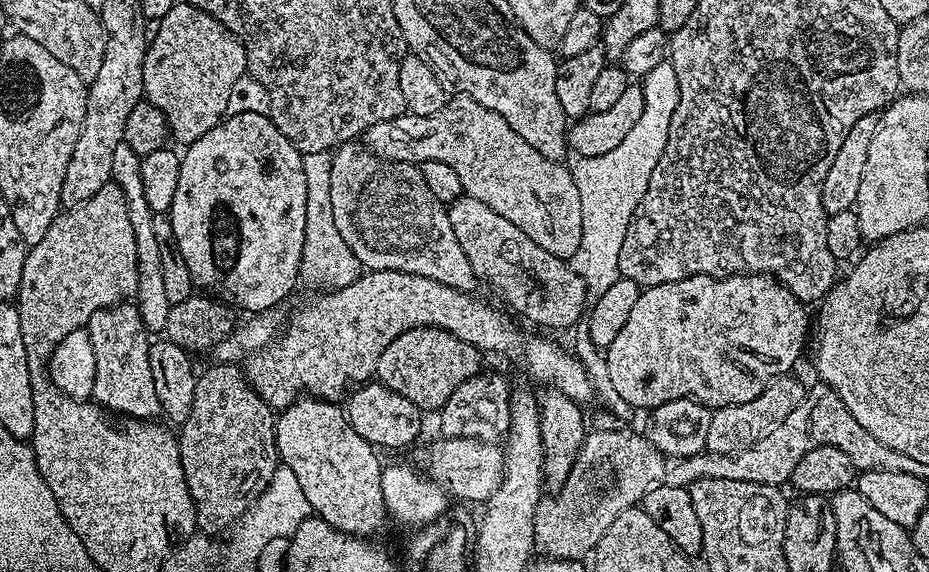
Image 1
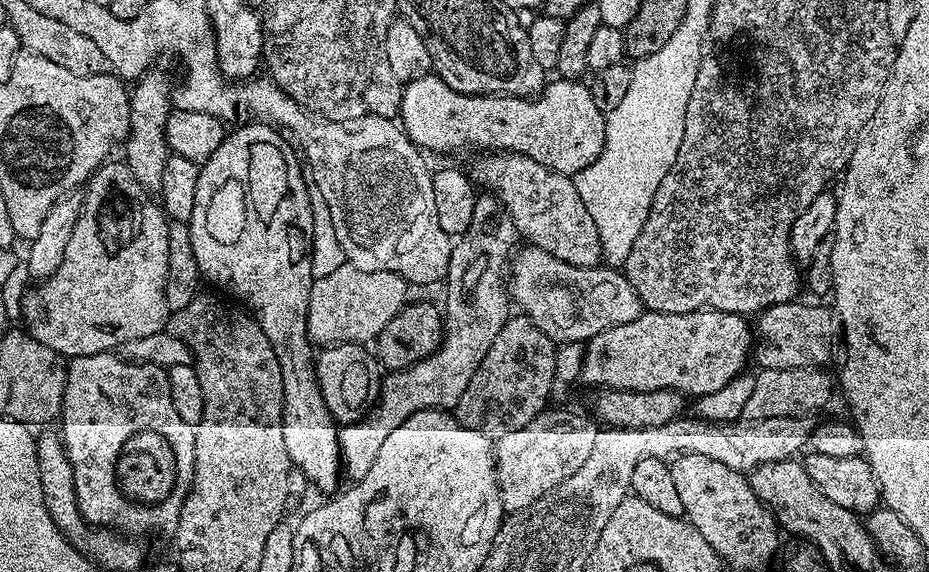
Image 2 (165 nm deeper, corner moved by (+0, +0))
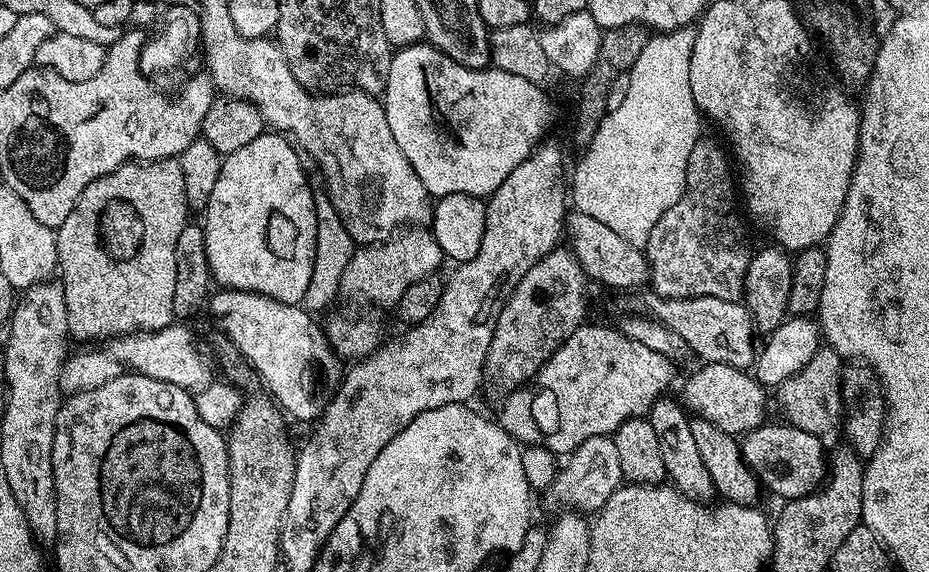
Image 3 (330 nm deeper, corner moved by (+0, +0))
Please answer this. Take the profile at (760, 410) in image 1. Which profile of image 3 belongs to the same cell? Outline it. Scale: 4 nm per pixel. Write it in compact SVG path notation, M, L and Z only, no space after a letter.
M821 346L790 378L781 384L775 385L774 404L780 407L780 412L785 421L793 424L798 430L806 430L806 434L814 434L821 438L827 437L827 432L832 432L841 427L845 410L844 394L840 391L840 374L842 371L842 357L834 349Z

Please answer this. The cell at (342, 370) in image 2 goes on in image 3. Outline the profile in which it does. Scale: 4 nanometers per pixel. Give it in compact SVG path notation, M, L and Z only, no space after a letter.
M219 289L215 291L209 297L208 311L210 310L213 318L216 320L217 326L224 330L223 335L229 339L236 347L236 351L241 357L258 372L263 384L267 389L265 391L269 394L269 397L277 404L289 417L292 416L296 420L312 420L323 416L324 407L327 406L330 399L330 393L335 389L336 385L340 383L342 379L342 365L341 357L336 355L336 351L332 348L332 344L327 338L325 329L316 325L317 317L311 312L305 312L300 304L283 304L278 302L277 299L272 299L266 295L259 295L256 292L238 291L236 289Z

